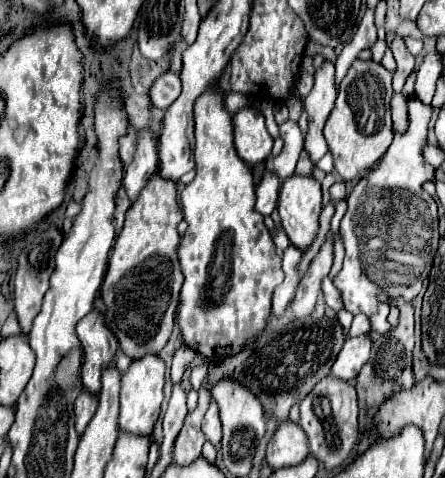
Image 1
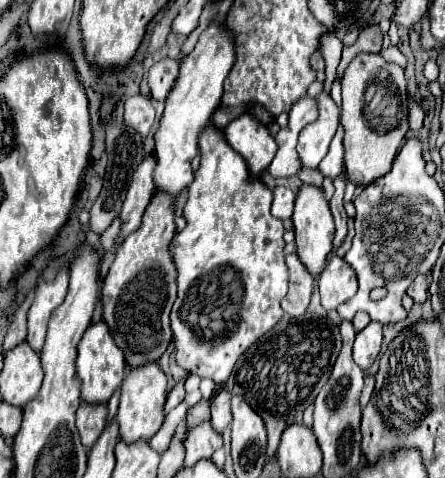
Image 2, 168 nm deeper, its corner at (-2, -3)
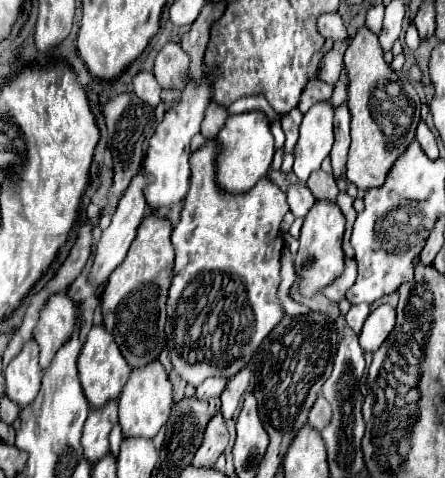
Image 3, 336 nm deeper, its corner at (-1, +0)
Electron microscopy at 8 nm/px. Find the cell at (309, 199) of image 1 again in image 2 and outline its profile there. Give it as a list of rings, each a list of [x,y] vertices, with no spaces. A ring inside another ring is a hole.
[[[307,184],[301,186],[297,200],[295,200],[293,228],[295,228],[295,244],[297,244],[299,260],[311,272],[311,276],[319,278],[319,274],[327,266],[329,254],[333,252],[333,236],[335,236],[335,222],[333,222],[331,210],[329,210],[329,202],[325,200],[321,188],[307,186]]]

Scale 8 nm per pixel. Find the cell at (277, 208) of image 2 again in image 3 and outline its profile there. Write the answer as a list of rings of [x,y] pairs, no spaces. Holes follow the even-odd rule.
[[[288,185],[288,189],[286,189],[286,199],[288,199],[290,211],[294,213],[294,217],[304,217],[304,215],[308,213],[308,209],[312,207],[312,203],[314,203],[316,197],[310,193],[308,187]]]

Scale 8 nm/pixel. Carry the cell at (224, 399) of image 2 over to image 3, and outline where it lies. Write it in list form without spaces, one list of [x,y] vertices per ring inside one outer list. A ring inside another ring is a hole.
[[[242,369],[240,373],[236,373],[234,377],[228,379],[226,389],[224,389],[224,393],[222,393],[222,409],[220,409],[224,419],[228,419],[228,417],[236,411],[240,397],[244,395],[244,391],[246,391],[248,385],[250,385],[250,377],[252,377],[252,373],[250,373],[248,369]]]

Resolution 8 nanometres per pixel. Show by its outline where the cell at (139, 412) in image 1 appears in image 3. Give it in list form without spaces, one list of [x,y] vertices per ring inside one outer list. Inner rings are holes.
[[[150,361],[142,369],[134,369],[118,397],[118,423],[124,437],[146,437],[152,439],[160,427],[168,421],[172,409],[172,383],[160,361]]]

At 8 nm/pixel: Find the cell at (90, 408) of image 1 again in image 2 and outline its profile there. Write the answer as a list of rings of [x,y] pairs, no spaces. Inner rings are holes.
[[[81,402],[77,412],[77,430],[81,436],[81,442],[87,450],[93,448],[99,434],[107,426],[107,404],[87,404]]]

